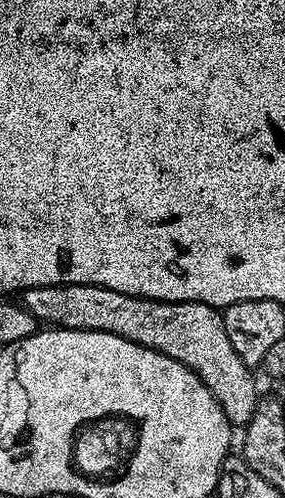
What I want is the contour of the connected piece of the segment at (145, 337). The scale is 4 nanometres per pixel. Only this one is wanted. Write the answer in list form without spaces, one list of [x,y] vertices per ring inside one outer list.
[[[56,283],[54,287],[31,287],[22,292],[21,305],[40,324],[69,331],[108,331],[153,349],[188,367],[213,393],[217,405],[233,425],[245,425],[257,409],[261,392],[255,388],[252,368],[237,357],[237,349],[225,333],[225,321],[216,308],[197,301],[140,299],[95,283]]]

